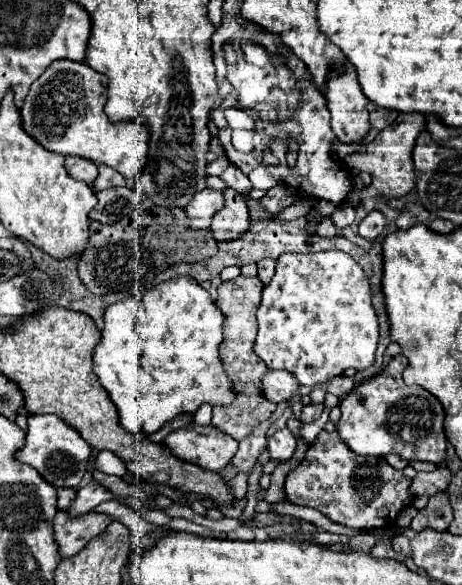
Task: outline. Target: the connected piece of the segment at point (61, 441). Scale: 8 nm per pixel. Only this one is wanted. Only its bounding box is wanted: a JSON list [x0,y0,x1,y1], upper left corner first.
[18,415,90,487]

